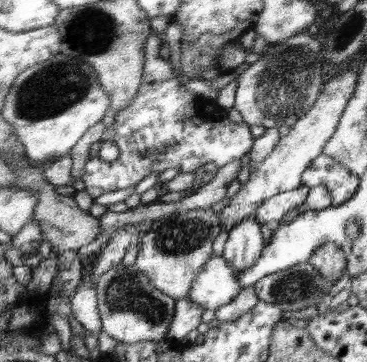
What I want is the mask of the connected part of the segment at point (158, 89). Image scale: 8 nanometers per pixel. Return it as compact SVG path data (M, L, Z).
M154 33L144 45L144 84L140 85L136 99L118 110L115 122L106 128L100 140L115 142L121 152L119 157L107 162L89 156L84 165L80 179L85 183L84 190L91 197L97 198L107 191L137 185L153 171L161 173L176 167L179 172L195 172L199 166L210 161L220 168L249 155L255 147L249 124L231 122L228 110L215 102L209 103L209 99L203 99L203 96L187 93L183 85L173 85L171 79L177 77L169 59L161 59L159 47L161 41Z

